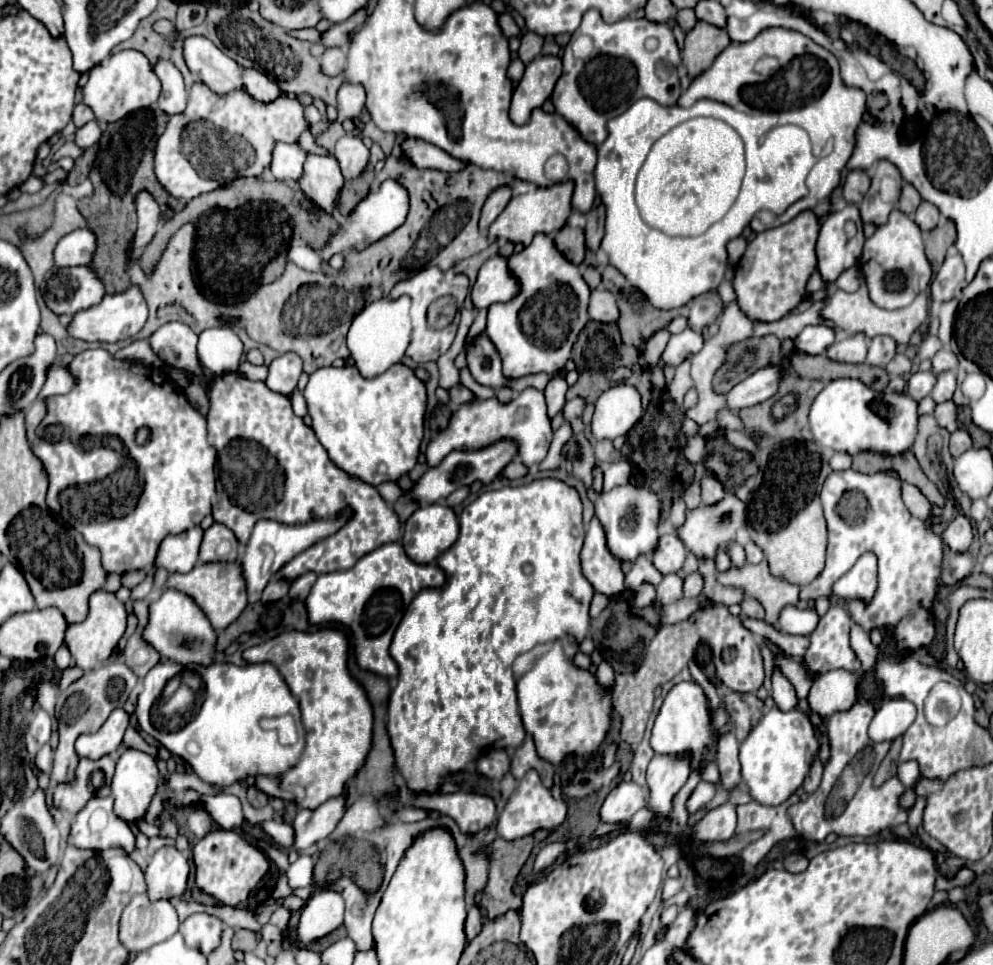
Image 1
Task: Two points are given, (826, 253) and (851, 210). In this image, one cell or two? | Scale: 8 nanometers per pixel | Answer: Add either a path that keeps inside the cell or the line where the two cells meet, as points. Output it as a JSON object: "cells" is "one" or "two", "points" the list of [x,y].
{"cells":"one","points":[[828,231]]}

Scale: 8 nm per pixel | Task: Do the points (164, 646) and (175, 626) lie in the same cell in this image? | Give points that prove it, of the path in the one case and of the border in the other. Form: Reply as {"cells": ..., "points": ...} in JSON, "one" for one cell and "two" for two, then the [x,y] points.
{"cells":"one","points":[[169,636]]}

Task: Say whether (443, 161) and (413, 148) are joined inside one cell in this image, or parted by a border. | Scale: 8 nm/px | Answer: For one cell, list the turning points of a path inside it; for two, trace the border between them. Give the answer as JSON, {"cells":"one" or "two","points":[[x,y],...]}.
{"cells":"one","points":[[428,148]]}

